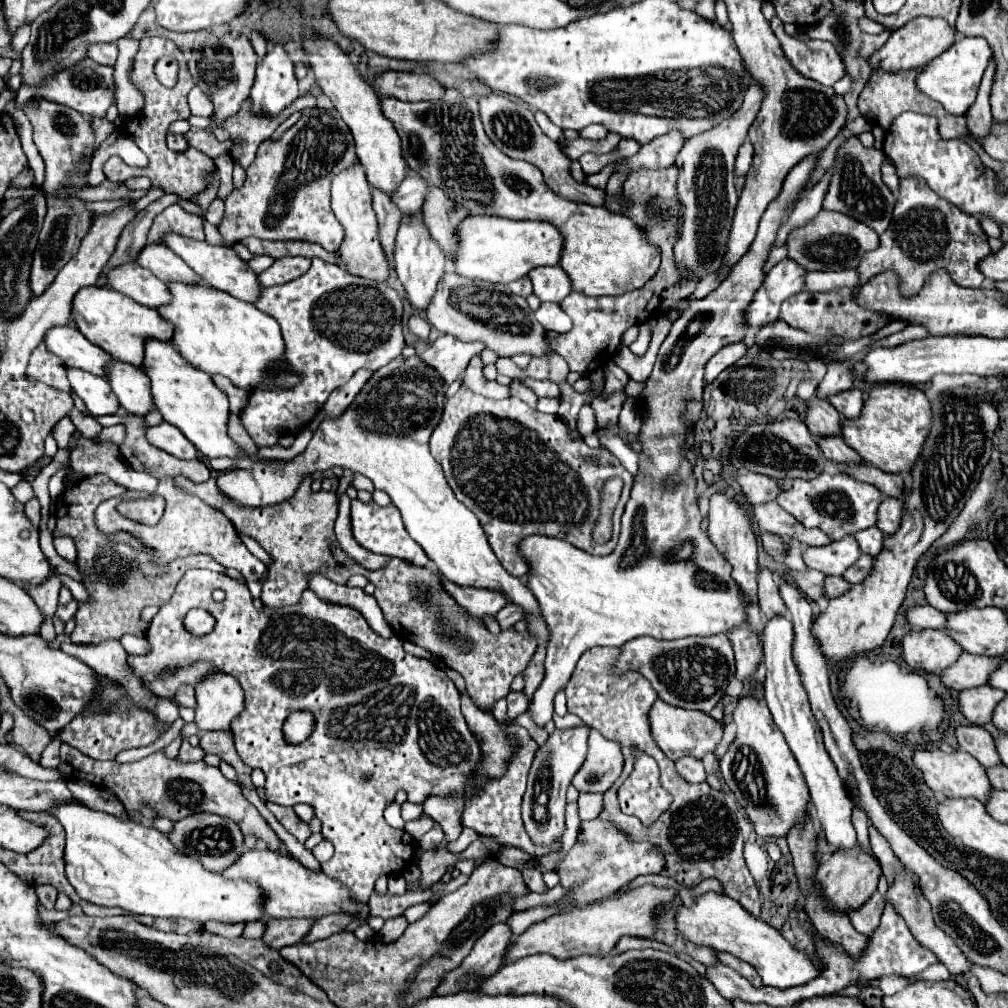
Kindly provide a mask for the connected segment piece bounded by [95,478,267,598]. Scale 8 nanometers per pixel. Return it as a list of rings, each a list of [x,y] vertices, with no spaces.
[[[161,478],[159,480],[159,488],[157,488],[155,494],[159,494],[159,496],[165,498],[165,512],[163,512],[161,520],[155,526],[147,526],[147,524],[135,522],[135,520],[131,520],[131,518],[127,518],[127,516],[123,516],[123,514],[117,512],[117,506],[123,500],[141,498],[141,492],[127,492],[125,496],[117,496],[117,498],[105,500],[97,508],[97,512],[95,512],[97,526],[105,534],[113,534],[117,530],[131,532],[133,536],[141,538],[147,546],[151,546],[155,550],[157,562],[171,562],[175,558],[197,554],[197,552],[211,554],[214,560],[217,560],[221,566],[235,568],[235,570],[239,570],[243,574],[243,578],[247,580],[247,586],[249,586],[253,598],[259,598],[261,596],[261,586],[263,586],[263,582],[267,578],[267,566],[261,564],[245,548],[245,544],[241,542],[241,538],[237,534],[237,528],[233,526],[233,522],[223,512],[219,512],[217,508],[211,508],[209,504],[205,504],[203,500],[199,500],[199,498],[195,498],[191,494],[185,494],[185,492],[177,490],[173,486],[173,480],[171,478]]]

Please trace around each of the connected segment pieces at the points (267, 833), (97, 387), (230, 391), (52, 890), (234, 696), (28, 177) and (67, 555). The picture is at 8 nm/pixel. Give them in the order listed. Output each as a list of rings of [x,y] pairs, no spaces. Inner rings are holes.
[[[61,744],[61,772],[69,778],[85,778],[89,782],[97,782],[97,786],[111,790],[127,808],[129,818],[137,824],[143,822],[143,808],[151,808],[159,816],[165,816],[173,822],[199,814],[199,812],[211,812],[223,818],[233,820],[245,836],[253,834],[257,840],[261,840],[269,850],[273,852],[285,852],[285,846],[281,838],[271,830],[267,820],[259,814],[259,810],[243,796],[241,786],[233,780],[227,780],[219,768],[207,766],[205,762],[195,764],[181,764],[177,760],[165,758],[161,752],[155,752],[147,758],[141,758],[131,764],[119,764],[115,760],[93,760],[79,752],[77,748],[71,748],[69,744]]]
[[[67,366],[67,380],[71,382],[73,392],[85,402],[87,410],[93,416],[115,414],[119,408],[117,396],[113,396],[109,382],[103,376],[95,376],[91,372],[83,372],[81,368]]]
[[[213,374],[211,378],[213,378],[213,382],[215,382],[215,384],[229,396],[231,412],[233,412],[233,414],[239,414],[239,412],[245,408],[245,404],[247,404],[247,396],[249,396],[249,392],[237,388],[229,378],[225,378],[225,376],[221,376],[221,374]]]
[[[37,886],[37,896],[39,896],[39,902],[45,906],[45,908],[53,908],[55,906],[55,898],[57,898],[57,888],[55,886]]]
[[[207,676],[197,688],[195,724],[199,732],[229,730],[231,722],[245,710],[245,692],[233,676]]]
[[[25,168],[9,186],[21,190],[21,188],[29,188],[31,184],[33,184],[33,170],[31,170],[31,168]]]
[[[59,537],[59,540],[53,542],[55,550],[61,558],[65,558],[67,562],[75,562],[77,558],[77,551],[75,544],[69,540],[69,537]]]

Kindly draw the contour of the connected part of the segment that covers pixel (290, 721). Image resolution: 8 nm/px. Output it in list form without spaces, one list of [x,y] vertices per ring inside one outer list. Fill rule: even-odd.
[[[305,710],[291,714],[283,724],[285,738],[295,744],[301,740],[307,740],[313,734],[313,730],[315,730],[315,716]]]

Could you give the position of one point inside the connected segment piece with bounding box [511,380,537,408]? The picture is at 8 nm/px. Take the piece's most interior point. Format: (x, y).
(519, 390)

